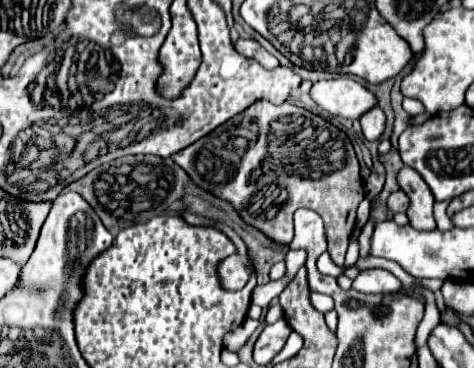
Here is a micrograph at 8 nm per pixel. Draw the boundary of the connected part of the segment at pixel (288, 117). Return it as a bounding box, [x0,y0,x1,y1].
[173,101,365,267]

